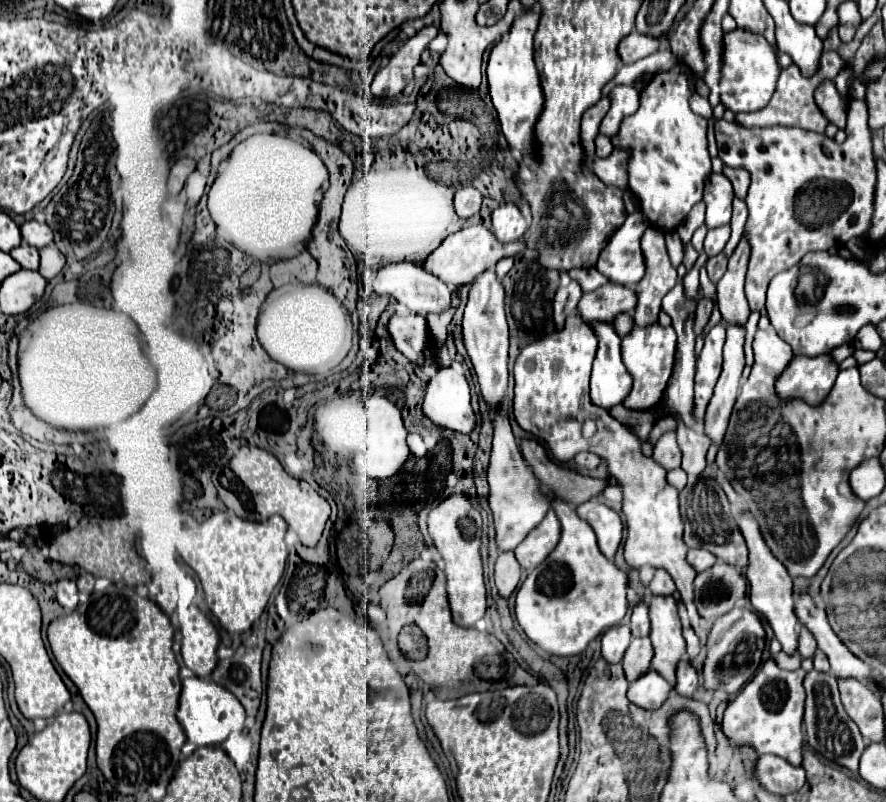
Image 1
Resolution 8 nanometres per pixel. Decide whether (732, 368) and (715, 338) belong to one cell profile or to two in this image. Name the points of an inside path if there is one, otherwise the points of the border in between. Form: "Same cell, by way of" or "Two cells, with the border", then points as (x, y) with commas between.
Two cells, with the border (703, 421), (714, 386), (722, 371), (726, 325)

